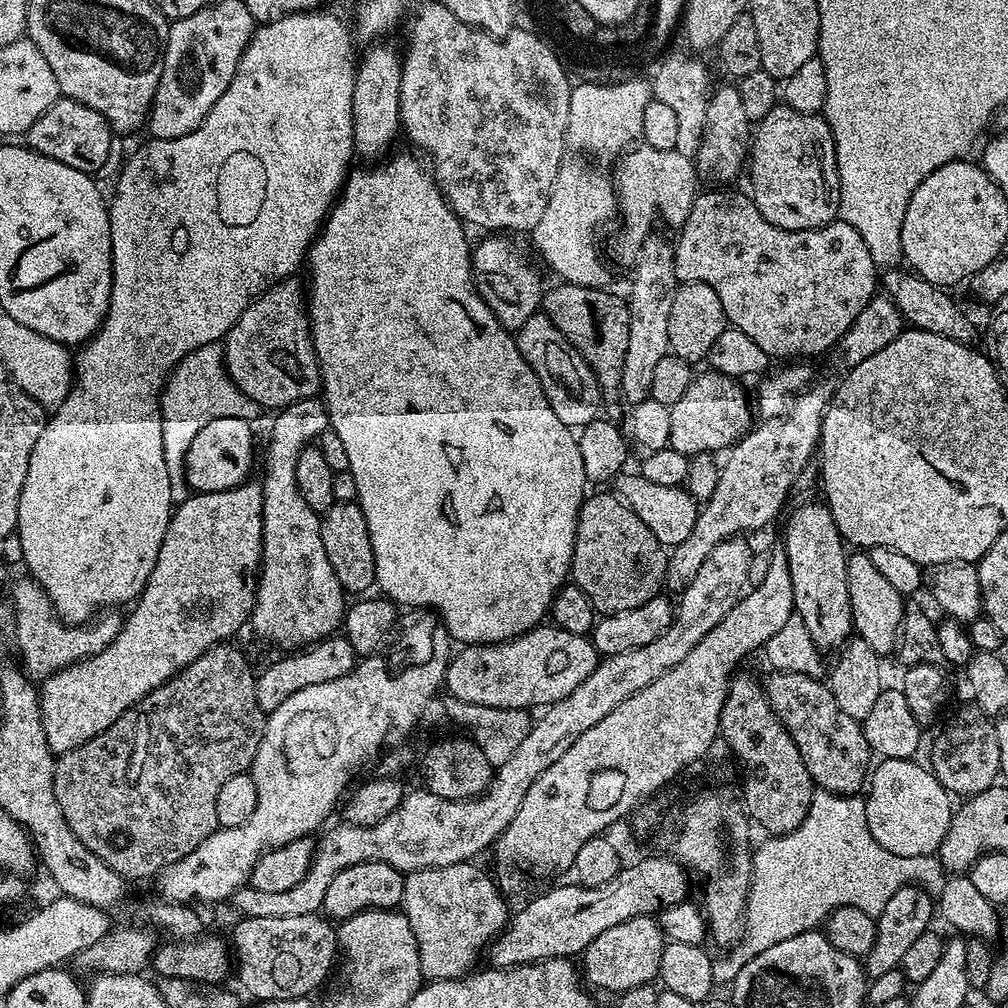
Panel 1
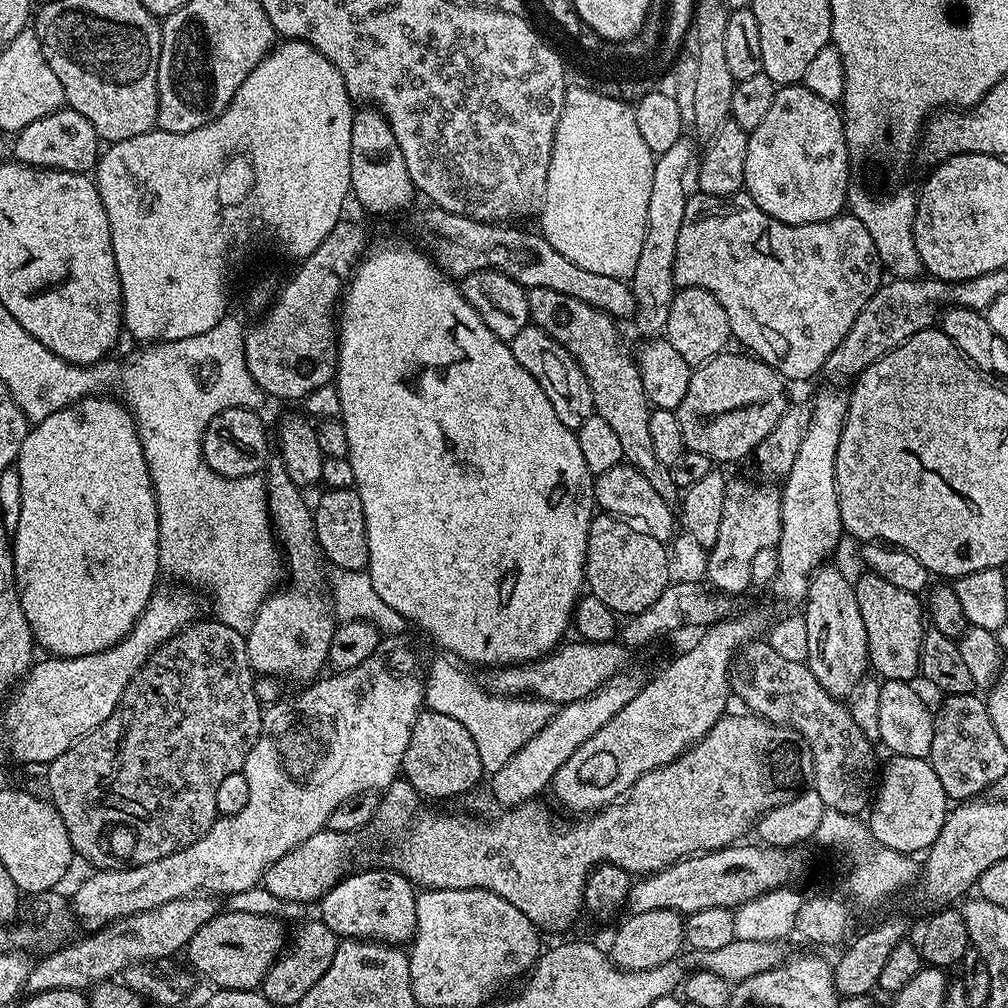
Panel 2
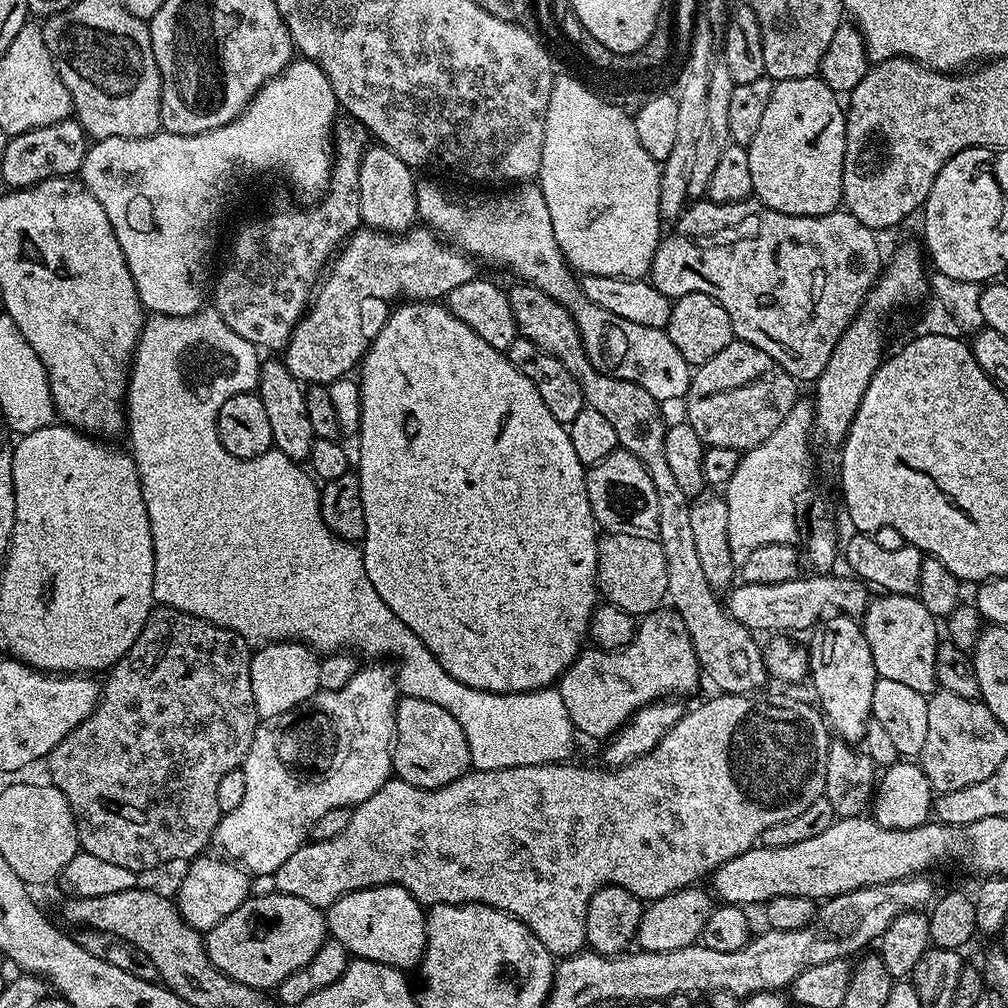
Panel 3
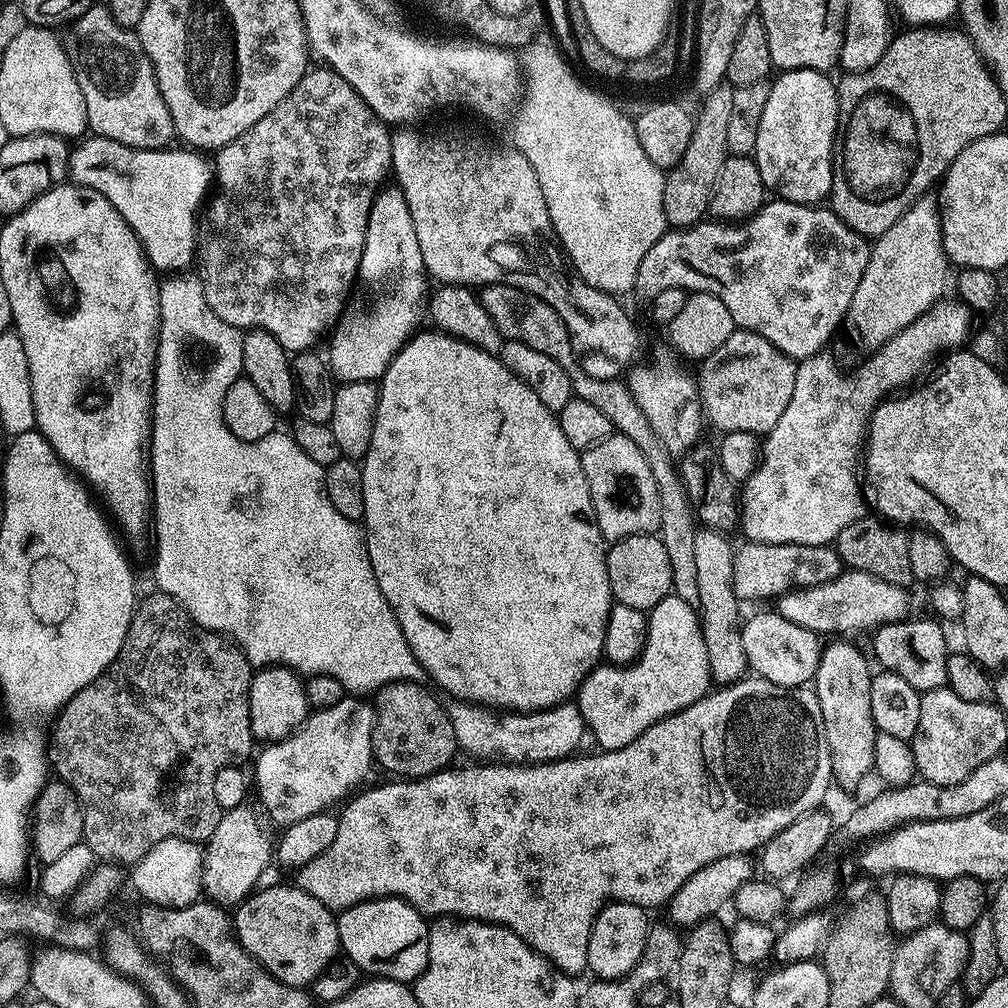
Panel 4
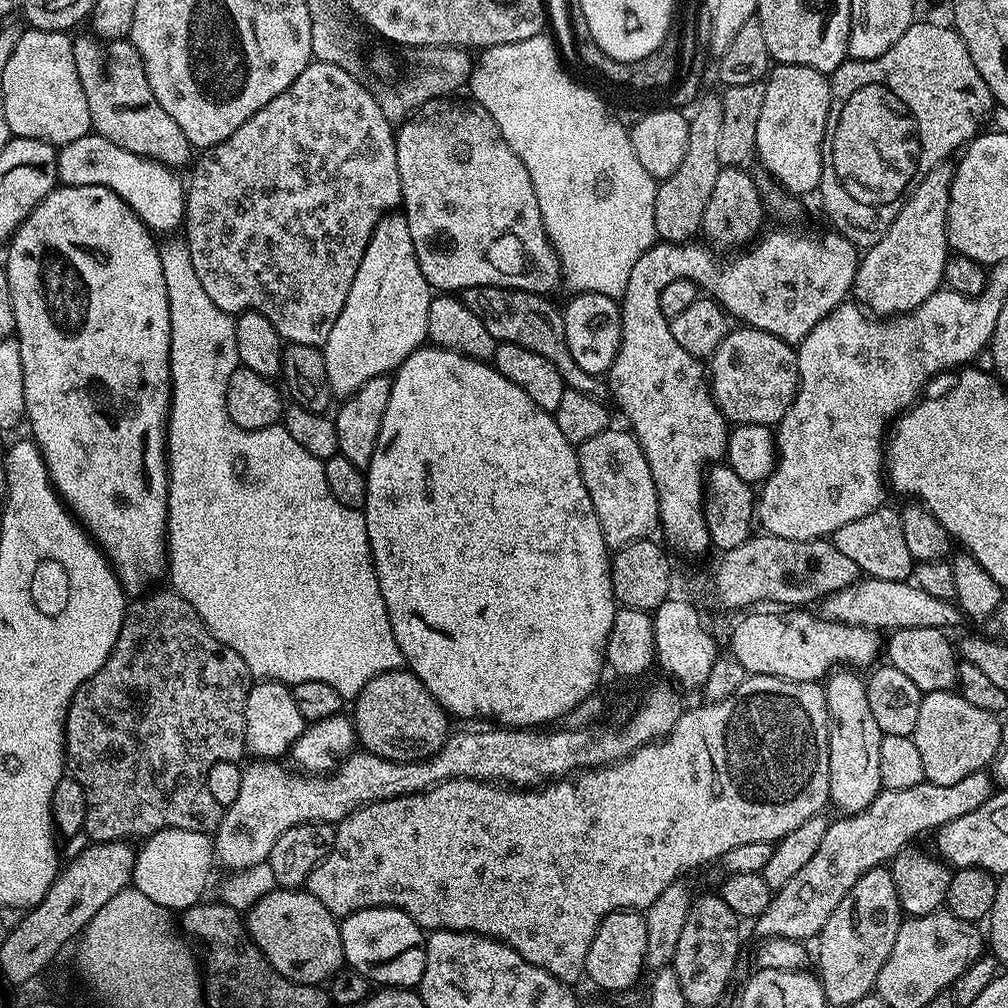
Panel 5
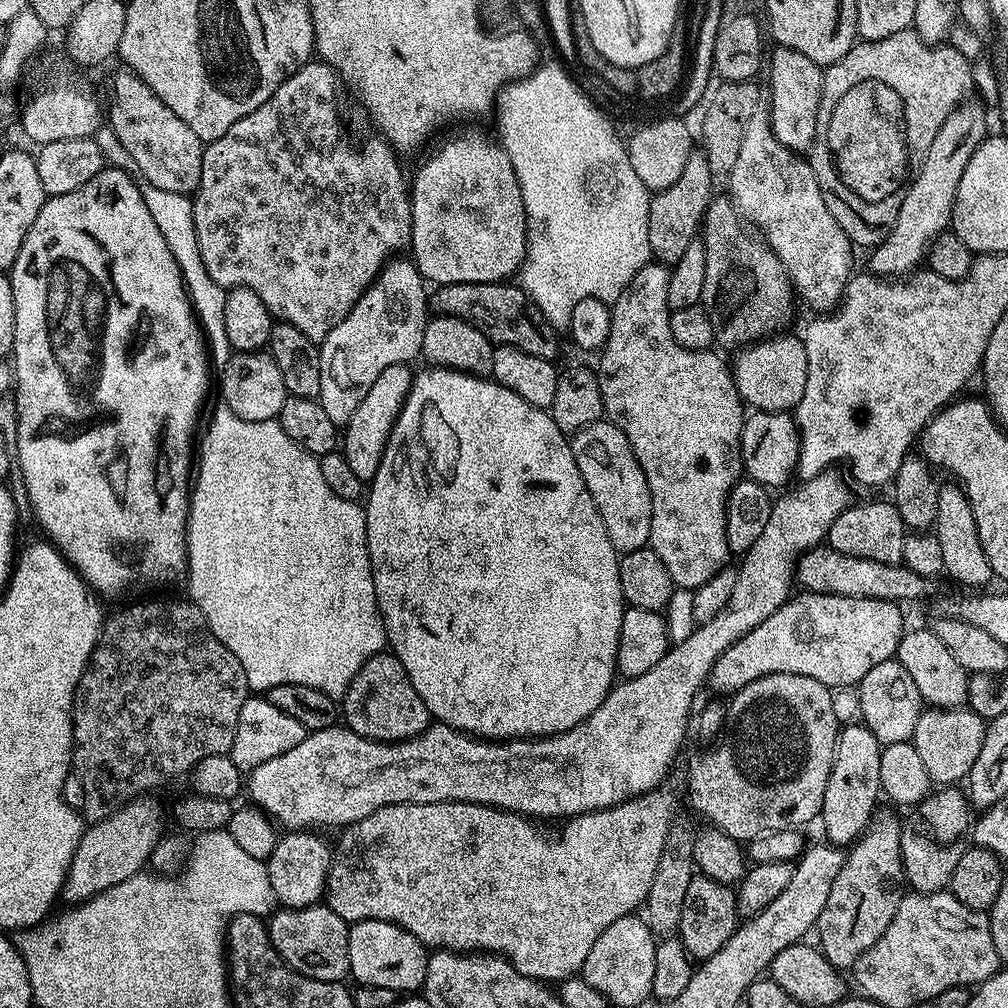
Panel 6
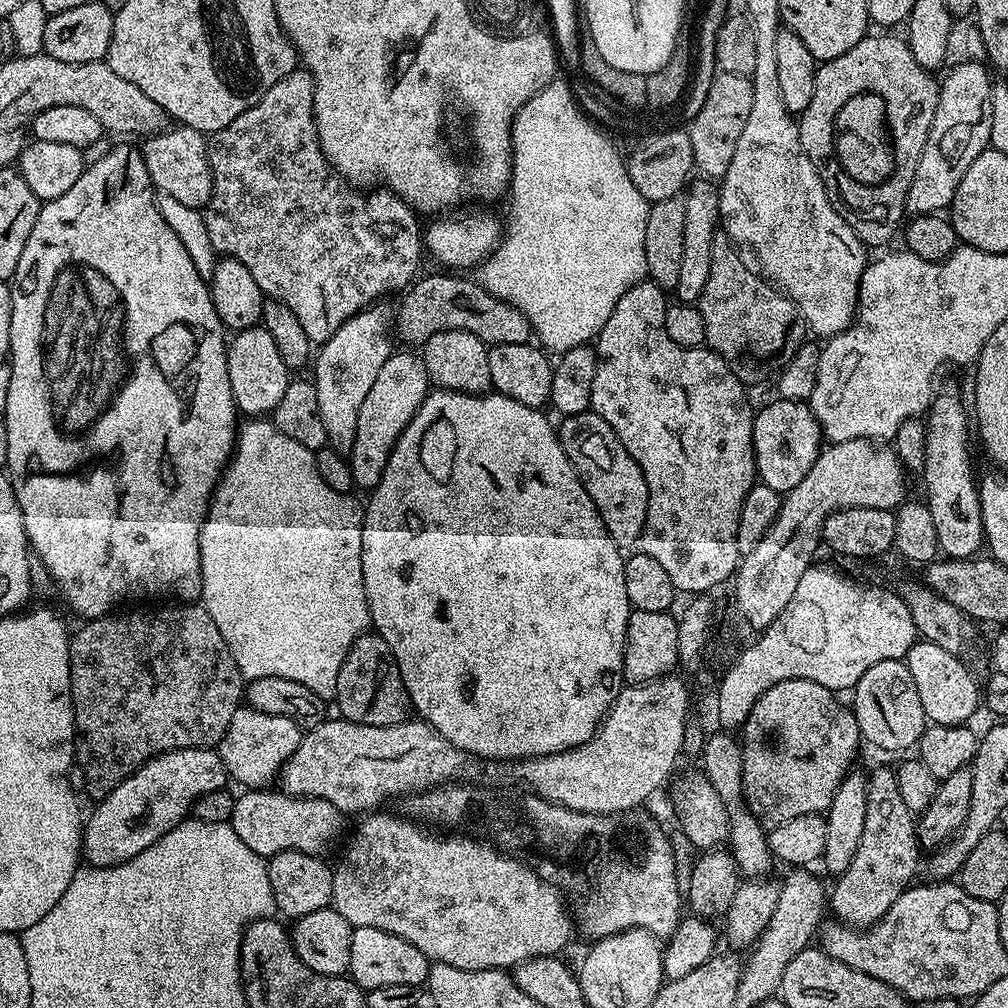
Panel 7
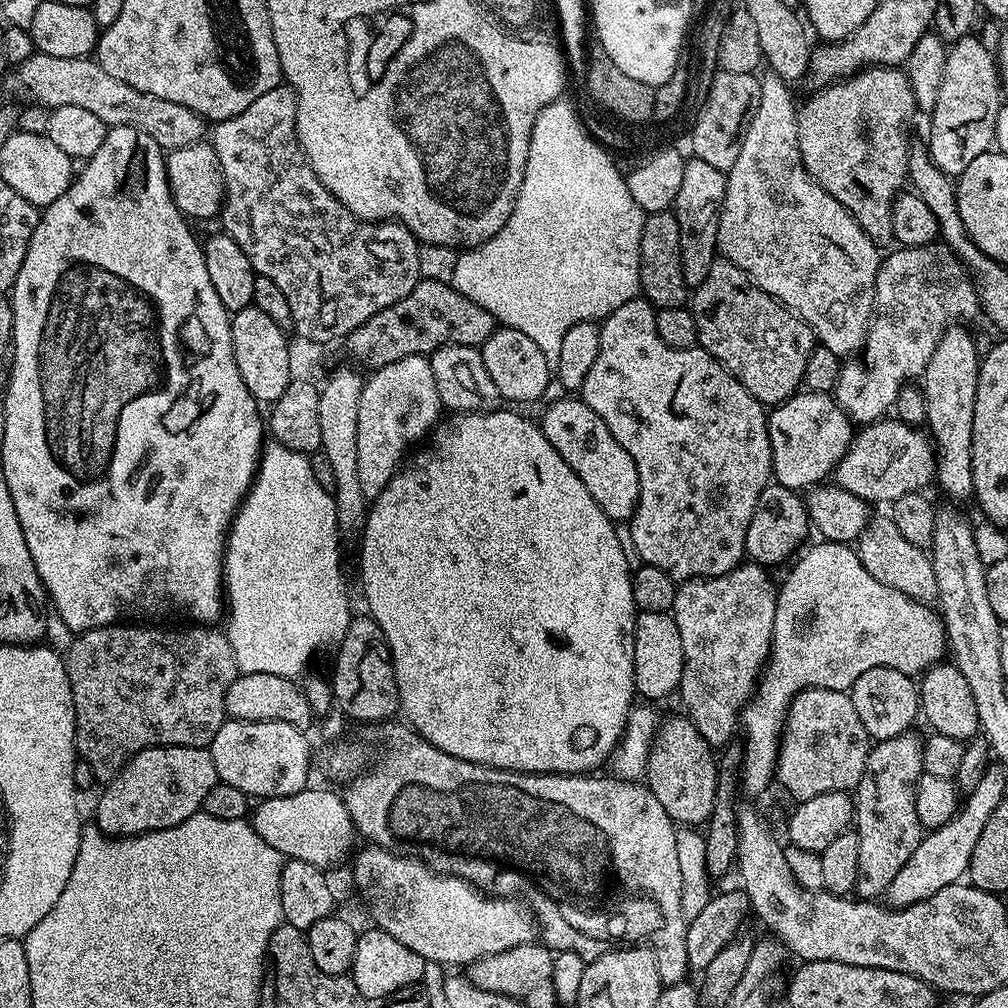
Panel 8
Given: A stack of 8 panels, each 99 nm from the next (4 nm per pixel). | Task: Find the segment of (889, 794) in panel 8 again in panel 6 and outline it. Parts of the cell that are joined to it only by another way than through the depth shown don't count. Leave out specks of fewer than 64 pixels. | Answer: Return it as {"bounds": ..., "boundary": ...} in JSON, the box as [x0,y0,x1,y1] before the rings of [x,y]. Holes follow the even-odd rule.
{"bounds":[815,816,906,970],"boundary":[[[892,816],[873,819],[868,831],[845,855],[842,870],[838,870],[834,886],[830,886],[830,898],[822,906],[815,931],[820,932],[820,951],[838,970],[855,969],[864,952],[886,934],[886,926],[890,926],[898,910],[906,884],[900,849],[901,827],[901,821]]]}

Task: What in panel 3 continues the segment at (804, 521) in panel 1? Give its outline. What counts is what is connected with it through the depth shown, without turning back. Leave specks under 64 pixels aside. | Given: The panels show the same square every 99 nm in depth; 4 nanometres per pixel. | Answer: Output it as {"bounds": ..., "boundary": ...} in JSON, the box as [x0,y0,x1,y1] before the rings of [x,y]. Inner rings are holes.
{"bounds":[806,614,878,745],"boundary":[[[832,614],[811,629],[811,636],[812,641],[806,644],[808,676],[816,691],[818,707],[829,729],[841,741],[859,745],[866,734],[868,721],[872,719],[874,686],[878,679],[861,621],[843,614]]]}

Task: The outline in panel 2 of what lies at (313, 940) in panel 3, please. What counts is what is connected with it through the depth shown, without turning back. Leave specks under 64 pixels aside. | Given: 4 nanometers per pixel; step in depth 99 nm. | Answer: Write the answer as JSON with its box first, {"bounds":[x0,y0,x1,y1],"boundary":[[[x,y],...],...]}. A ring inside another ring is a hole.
{"bounds":[186,911,286,990],"boundary":[[[217,911],[206,926],[198,929],[198,934],[190,938],[186,955],[188,960],[212,983],[216,988],[229,988],[230,990],[246,990],[247,988],[259,989],[264,983],[268,968],[276,961],[277,956],[286,947],[286,932],[284,924],[272,916],[263,916],[260,912],[224,912]]]}

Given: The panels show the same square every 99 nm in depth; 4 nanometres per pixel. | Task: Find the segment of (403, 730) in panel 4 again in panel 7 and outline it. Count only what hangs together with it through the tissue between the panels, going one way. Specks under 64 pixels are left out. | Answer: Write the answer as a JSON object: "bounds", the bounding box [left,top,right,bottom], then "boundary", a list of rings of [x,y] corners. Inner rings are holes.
{"bounds":[335,630,410,726],"boundary":[[[369,630],[360,636],[350,646],[348,656],[342,662],[342,670],[338,670],[336,679],[335,707],[340,707],[339,715],[345,720],[355,724],[365,724],[366,726],[394,726],[403,720],[409,719],[410,701],[408,691],[404,689],[404,683],[400,677],[400,671],[396,665],[396,659],[392,656],[392,651],[388,643],[375,631]]]}

